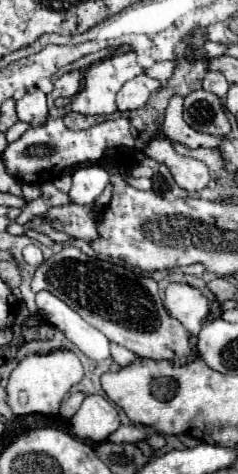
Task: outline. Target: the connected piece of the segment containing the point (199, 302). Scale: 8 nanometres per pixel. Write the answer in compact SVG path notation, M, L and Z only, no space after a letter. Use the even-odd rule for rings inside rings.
M171 283L165 291L165 307L167 311L179 319L191 335L199 333L199 327L207 321L209 303L201 291L191 285Z

